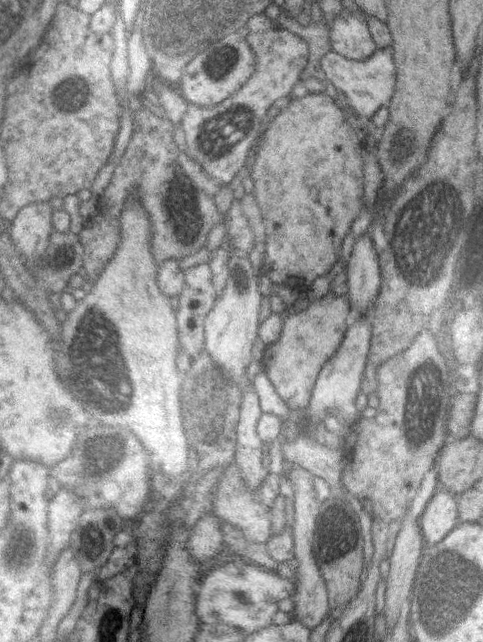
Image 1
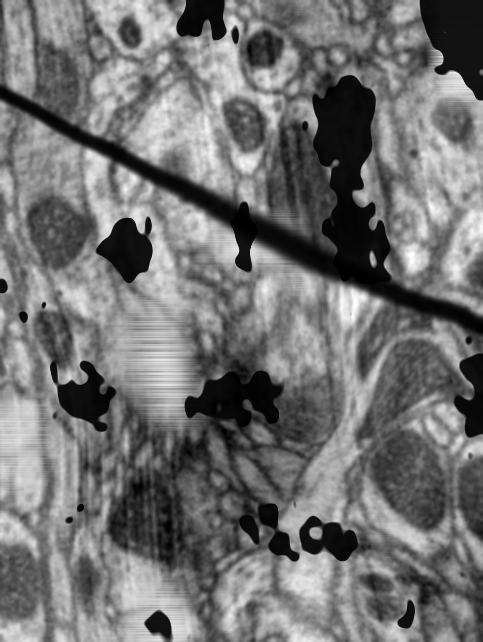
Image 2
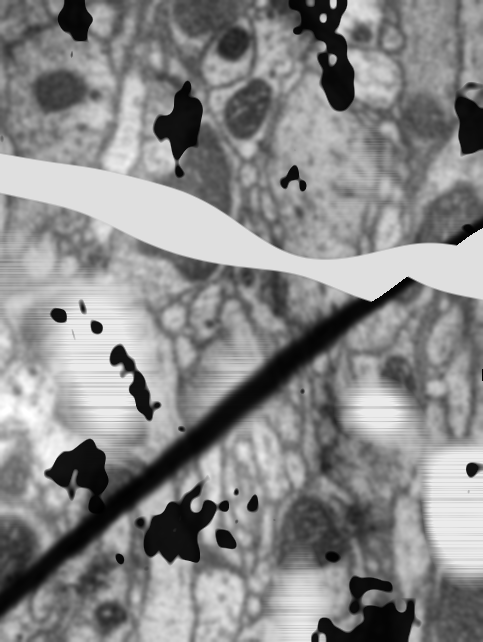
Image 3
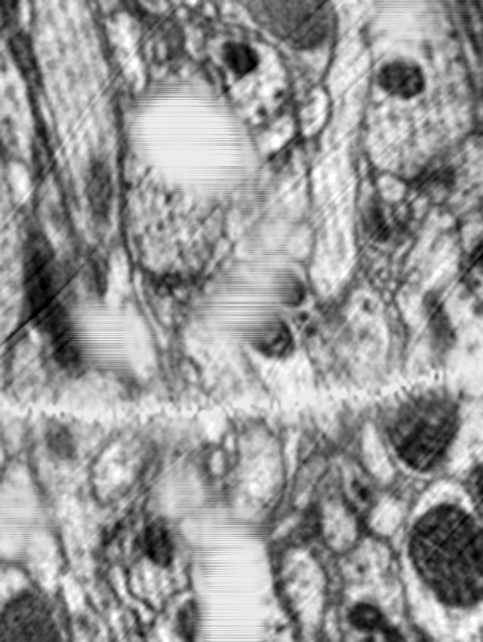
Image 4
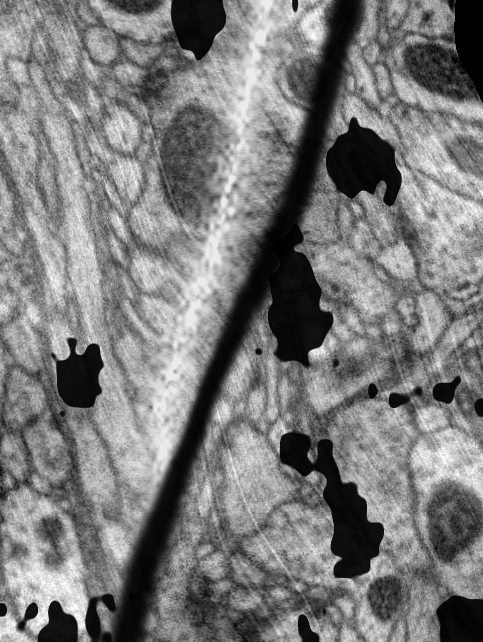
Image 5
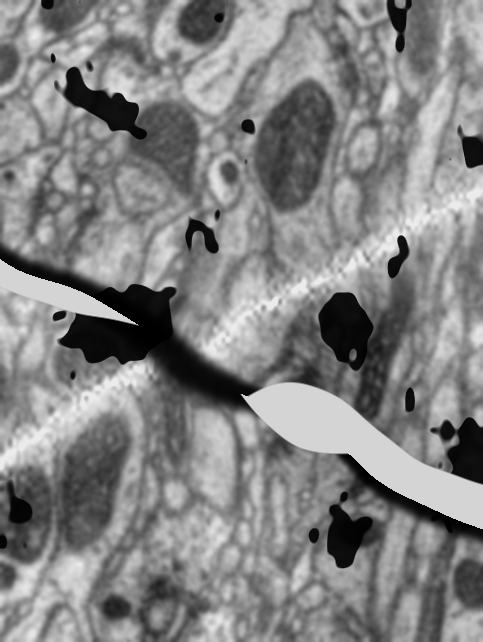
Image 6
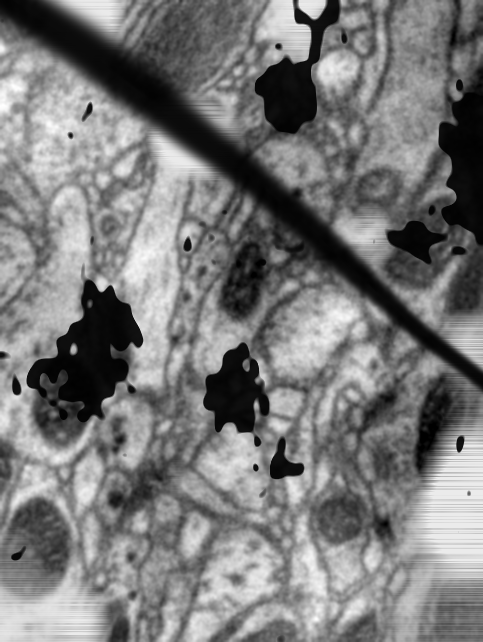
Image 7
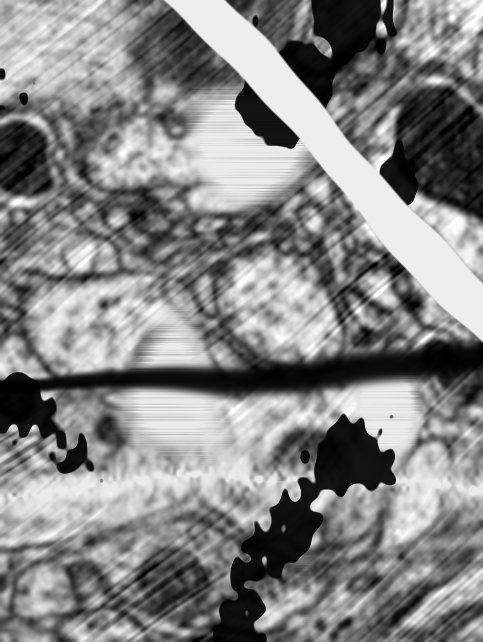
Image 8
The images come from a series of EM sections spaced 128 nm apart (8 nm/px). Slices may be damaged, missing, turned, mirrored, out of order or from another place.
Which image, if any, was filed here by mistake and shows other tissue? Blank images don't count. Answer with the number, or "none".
8

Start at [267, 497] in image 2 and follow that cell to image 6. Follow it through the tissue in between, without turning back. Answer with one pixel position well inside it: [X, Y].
[246, 427]

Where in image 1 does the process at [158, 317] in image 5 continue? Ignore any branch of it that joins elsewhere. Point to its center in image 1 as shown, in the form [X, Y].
[307, 341]

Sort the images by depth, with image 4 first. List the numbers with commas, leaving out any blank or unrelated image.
4, 7, 1, 3, 2, 6, 5

